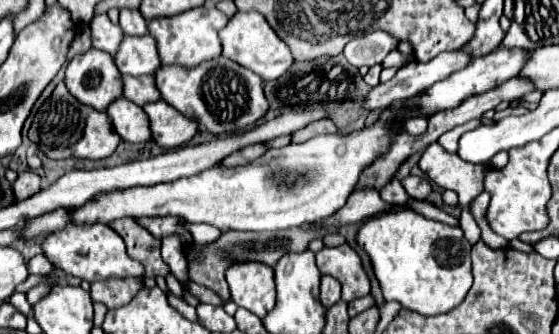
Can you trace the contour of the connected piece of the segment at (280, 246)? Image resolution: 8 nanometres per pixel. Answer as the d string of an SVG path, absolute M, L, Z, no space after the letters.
M302 224L298 228L288 228L288 230L276 230L276 232L240 232L240 230L226 230L220 234L218 240L198 246L198 244L188 244L188 276L192 282L202 284L210 290L214 290L222 302L230 300L228 284L224 278L224 272L232 264L240 262L262 262L266 266L274 266L286 252L304 252L308 244L316 238L324 238L326 234L338 232L336 226L318 226L318 224Z

